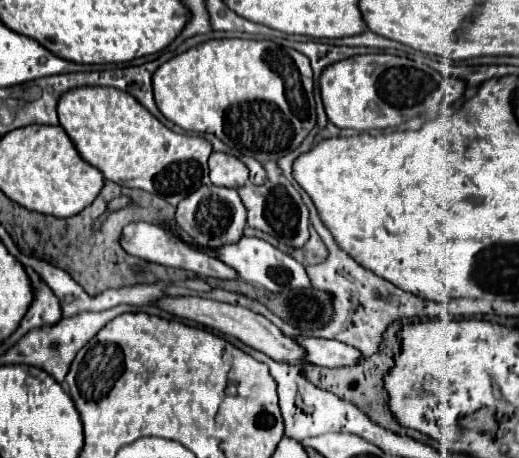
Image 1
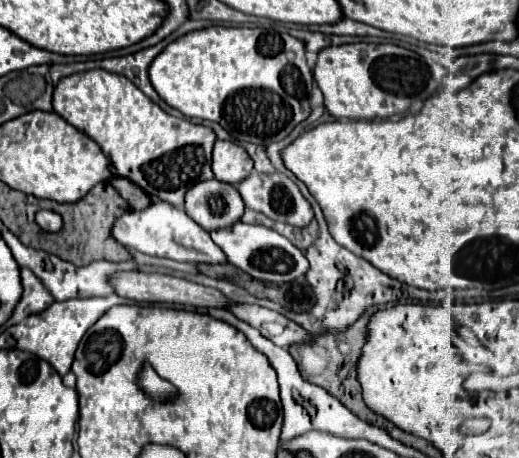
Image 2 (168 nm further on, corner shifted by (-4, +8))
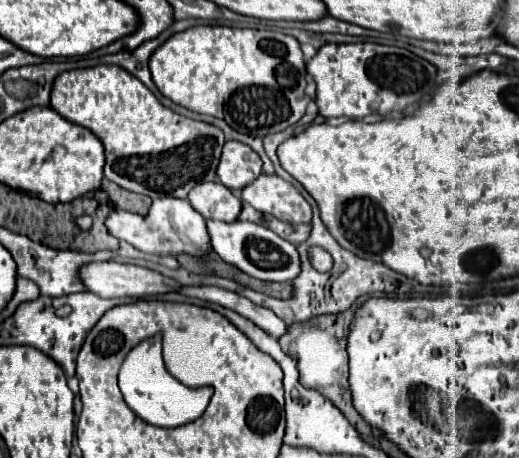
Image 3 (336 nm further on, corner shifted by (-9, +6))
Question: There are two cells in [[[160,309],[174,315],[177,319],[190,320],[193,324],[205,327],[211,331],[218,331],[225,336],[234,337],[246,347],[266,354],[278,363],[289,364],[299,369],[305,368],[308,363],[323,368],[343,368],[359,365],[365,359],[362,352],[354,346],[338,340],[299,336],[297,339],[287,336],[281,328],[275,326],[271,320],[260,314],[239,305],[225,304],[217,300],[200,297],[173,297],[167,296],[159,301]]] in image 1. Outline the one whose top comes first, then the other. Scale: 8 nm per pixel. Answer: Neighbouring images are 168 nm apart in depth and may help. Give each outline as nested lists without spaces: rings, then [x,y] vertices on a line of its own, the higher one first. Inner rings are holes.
[[[172,295],[163,298],[157,306],[174,315],[177,319],[190,320],[193,324],[205,327],[205,329],[213,332],[217,330],[221,334],[225,334],[225,336],[233,336],[243,344],[246,344],[246,347],[259,350],[278,363],[289,364],[299,369],[305,368],[309,363],[306,359],[306,350],[301,344],[298,344],[297,339],[287,336],[271,320],[249,310],[249,308],[225,304],[225,302],[217,302],[217,300],[207,298],[173,297]]]
[[[299,336],[298,344],[306,350],[306,359],[311,364],[323,368],[343,368],[359,365],[365,359],[354,346],[338,340]]]

